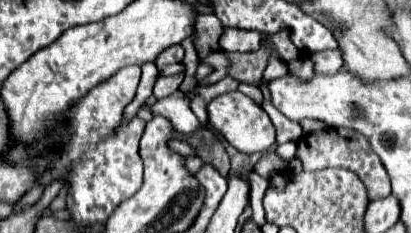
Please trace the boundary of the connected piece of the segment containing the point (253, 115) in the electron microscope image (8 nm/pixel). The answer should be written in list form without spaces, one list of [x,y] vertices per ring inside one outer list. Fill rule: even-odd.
[[[231,91],[231,93],[223,93],[219,97],[215,97],[209,105],[207,105],[207,115],[209,115],[209,123],[227,139],[231,141],[231,145],[245,149],[245,153],[263,153],[267,151],[271,145],[275,145],[275,127],[269,119],[269,115],[263,111],[263,107],[255,105],[253,99],[249,99],[247,95],[239,93],[239,91]]]

